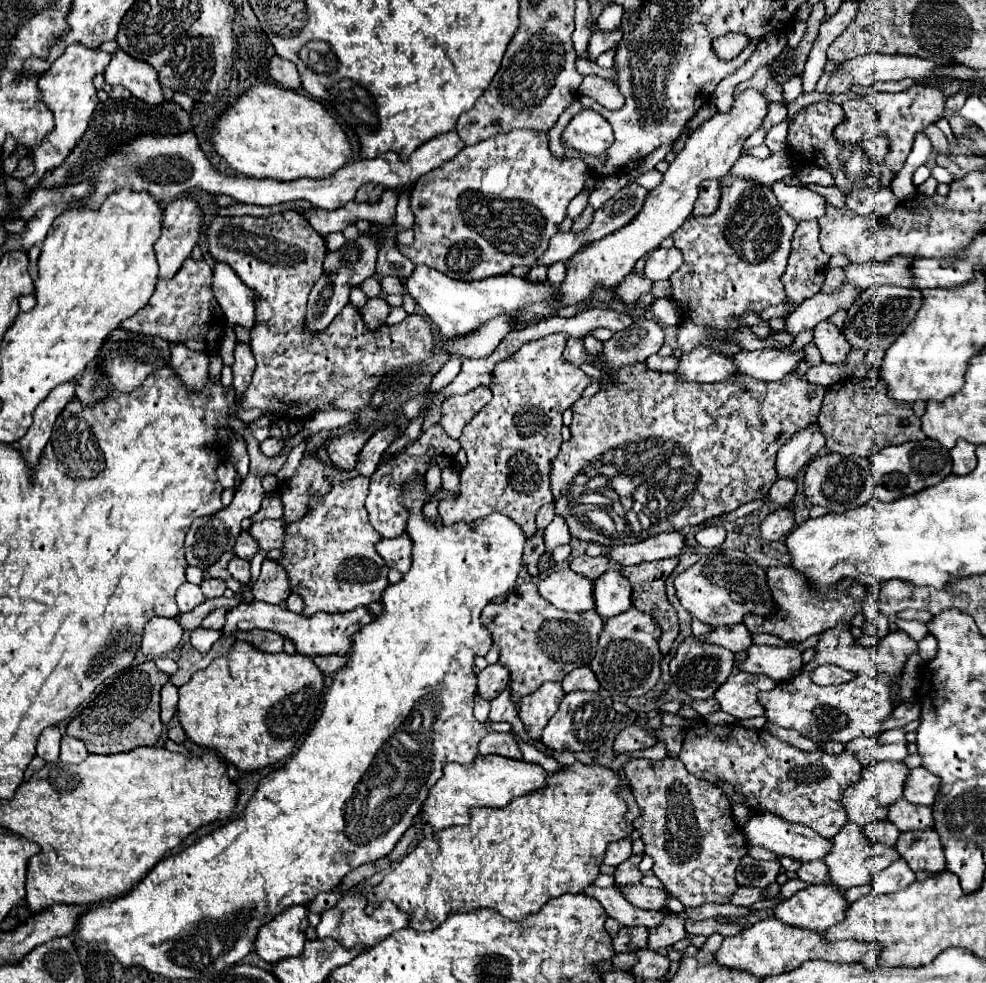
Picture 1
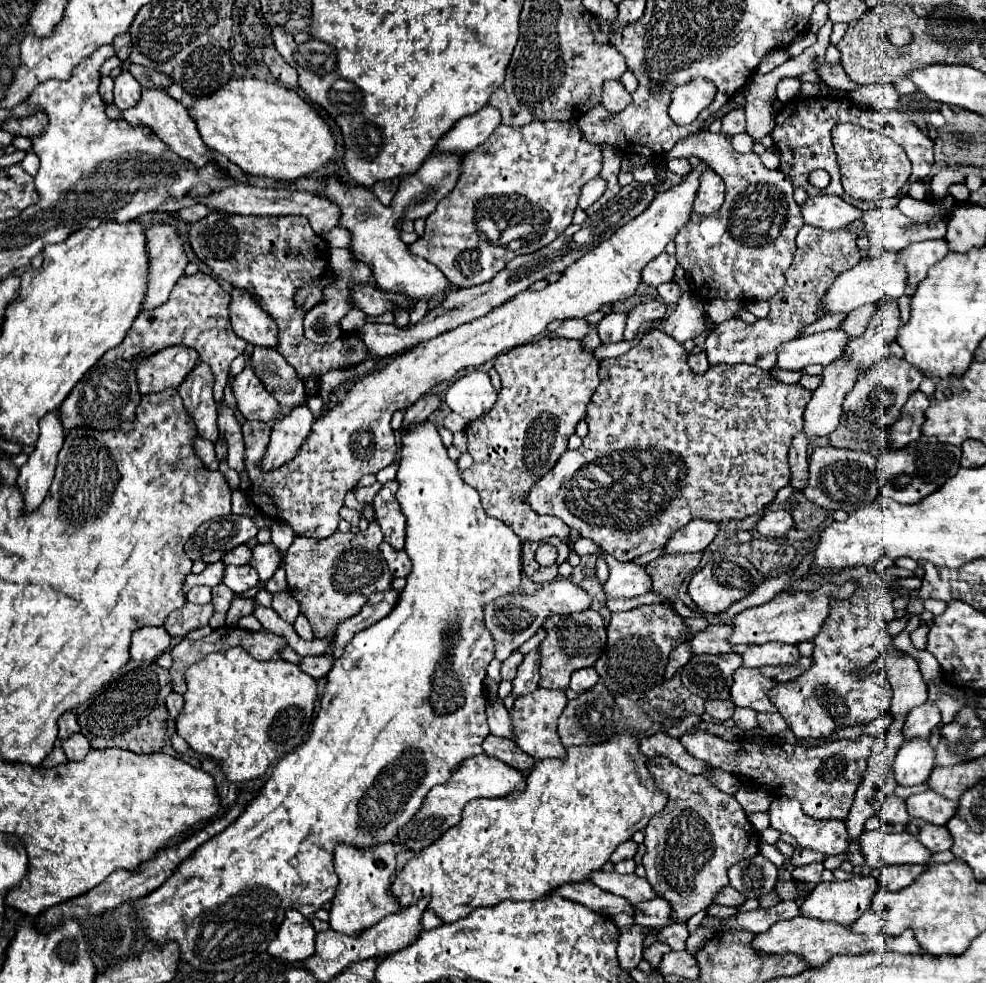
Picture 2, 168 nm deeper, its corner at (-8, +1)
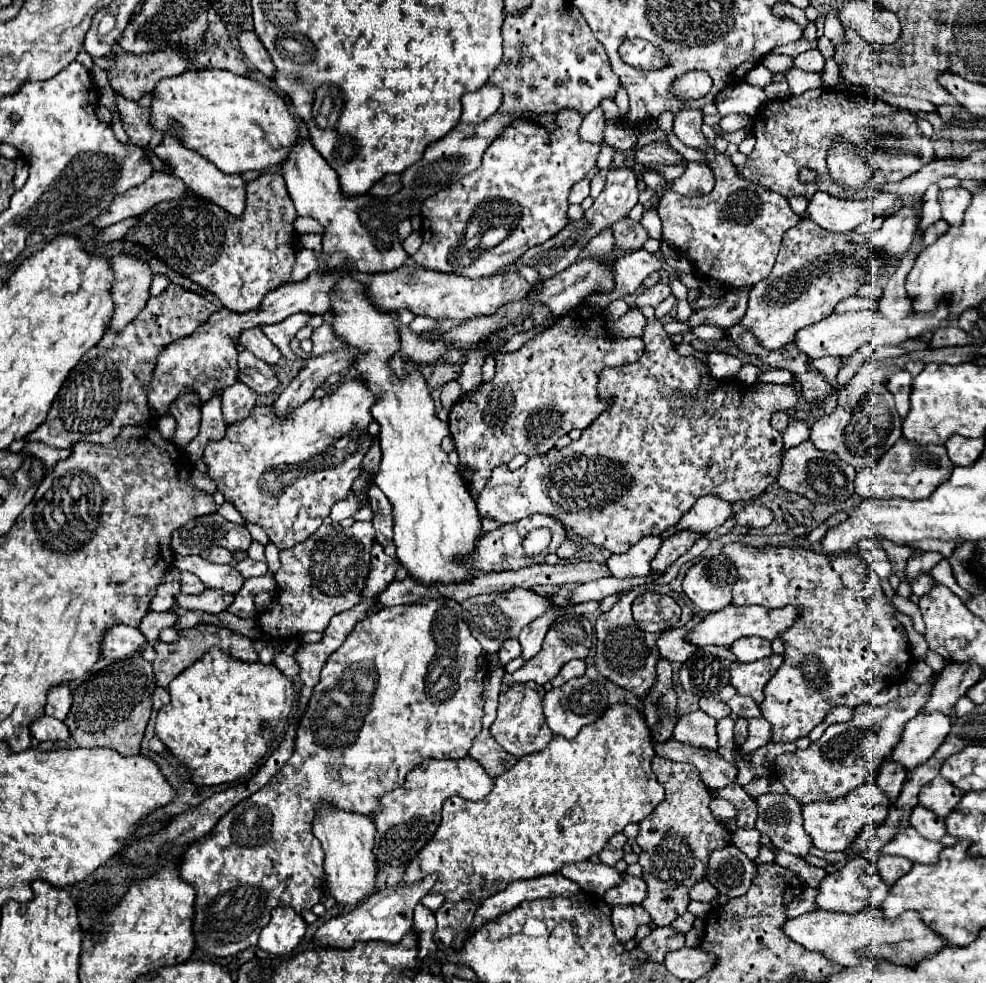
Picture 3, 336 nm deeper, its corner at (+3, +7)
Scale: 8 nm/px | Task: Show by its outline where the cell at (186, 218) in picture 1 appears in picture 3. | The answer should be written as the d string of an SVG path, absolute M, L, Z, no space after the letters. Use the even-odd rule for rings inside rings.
M128 251L114 257L112 269L116 269L116 289L112 289L116 313L110 329L120 331L144 309L150 299L150 283L154 273L146 257L132 255Z

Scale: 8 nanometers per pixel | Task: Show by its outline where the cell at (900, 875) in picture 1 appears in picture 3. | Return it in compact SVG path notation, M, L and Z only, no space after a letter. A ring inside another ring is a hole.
M880 855L876 865L884 883L892 885L898 877L902 877L904 873L910 871L912 861L908 861L904 857L896 857L896 855Z

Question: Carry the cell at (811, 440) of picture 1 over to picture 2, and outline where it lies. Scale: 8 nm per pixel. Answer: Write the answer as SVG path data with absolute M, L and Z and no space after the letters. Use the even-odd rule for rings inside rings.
M897 299L883 301L883 305L873 313L865 333L857 339L851 339L849 345L847 345L847 351L837 361L829 363L823 369L821 385L813 391L813 397L811 397L811 401L807 403L807 409L805 409L805 427L803 427L803 431L807 433L809 439L827 437L827 435L831 435L831 431L835 431L835 427L839 425L841 415L843 415L843 411L841 411L843 399L853 389L857 375L861 371L873 367L877 361L881 361L883 357L889 355L889 345L897 339L899 327L901 327L901 319L899 319Z

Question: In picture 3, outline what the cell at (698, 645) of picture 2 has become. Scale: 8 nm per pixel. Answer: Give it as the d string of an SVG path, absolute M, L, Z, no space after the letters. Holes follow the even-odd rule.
M695 613L692 620L686 623L684 627L664 631L664 633L660 635L660 639L656 641L658 651L660 651L660 657L664 657L664 659L668 659L668 661L672 661L672 663L684 663L684 661L698 649L698 647L692 645L686 637L688 637L688 633L692 631L692 627L698 625L700 621L701 618Z

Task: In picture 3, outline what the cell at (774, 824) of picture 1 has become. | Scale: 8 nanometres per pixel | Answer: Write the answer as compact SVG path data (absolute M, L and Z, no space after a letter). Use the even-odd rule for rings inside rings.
M870 779L864 785L856 787L848 797L840 801L816 801L800 805L802 819L804 819L804 831L812 837L814 847L822 851L844 851L866 825L880 825L886 819L890 801L884 797L884 791L878 789L878 785Z

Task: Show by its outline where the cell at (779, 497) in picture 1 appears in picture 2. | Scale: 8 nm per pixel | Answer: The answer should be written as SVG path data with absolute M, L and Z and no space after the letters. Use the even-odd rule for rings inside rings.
M803 431L795 435L795 439L791 441L789 465L791 465L791 485L795 485L795 489L803 489L807 483L807 445L809 439L807 435L803 435Z

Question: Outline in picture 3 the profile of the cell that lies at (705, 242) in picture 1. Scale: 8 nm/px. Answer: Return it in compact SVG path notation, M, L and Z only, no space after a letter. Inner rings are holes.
M684 107L674 117L674 135L684 145L688 145L692 149L698 149L700 153L706 155L706 163L712 169L714 177L716 177L716 185L714 185L712 193L708 193L704 197L687 198L672 189L664 193L664 197L658 205L658 215L662 219L662 241L668 241L678 251L682 251L690 261L694 261L692 263L696 267L694 271L704 281L708 281L708 279L718 281L726 289L740 289L740 287L756 285L758 281L768 277L768 273L772 271L778 249L780 249L780 243L782 243L782 235L788 227L792 227L800 221L800 215L796 215L792 211L786 197L762 187L760 183L750 183L750 181L742 179L742 175L734 167L730 155L728 153L718 153L716 147L712 147L710 141L704 137L700 127L702 127L702 111L700 109Z

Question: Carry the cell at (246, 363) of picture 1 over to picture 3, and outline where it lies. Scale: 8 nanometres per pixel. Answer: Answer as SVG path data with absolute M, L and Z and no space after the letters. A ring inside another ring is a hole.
M236 379L234 385L222 389L222 411L226 423L242 421L244 417L248 417L248 413L254 409L256 397L256 391L244 385L240 379Z

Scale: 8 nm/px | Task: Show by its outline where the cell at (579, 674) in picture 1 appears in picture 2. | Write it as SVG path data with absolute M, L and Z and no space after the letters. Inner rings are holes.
M587 667L583 671L575 671L575 675L571 675L571 689L575 693L583 693L583 691L589 691L595 687L595 683L599 681L599 675L593 667Z

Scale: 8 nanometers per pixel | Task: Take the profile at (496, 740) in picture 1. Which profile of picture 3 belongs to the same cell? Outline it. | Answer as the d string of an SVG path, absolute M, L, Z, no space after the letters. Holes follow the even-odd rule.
M482 729L478 733L476 741L472 741L468 755L474 761L478 761L488 771L490 777L498 777L498 775L506 773L516 763L516 757L512 757L510 753L500 749L500 745L494 741L494 737L490 735L488 729Z

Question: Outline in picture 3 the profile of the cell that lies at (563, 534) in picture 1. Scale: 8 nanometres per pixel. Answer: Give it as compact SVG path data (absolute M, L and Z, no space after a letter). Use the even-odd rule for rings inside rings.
M644 537L644 541L638 541L626 553L610 555L606 559L610 575L616 579L648 577L652 555L656 555L656 551L660 549L660 543L662 543L660 537Z

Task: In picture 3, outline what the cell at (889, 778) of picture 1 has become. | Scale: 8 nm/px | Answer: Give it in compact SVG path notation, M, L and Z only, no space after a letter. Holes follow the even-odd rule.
M920 713L904 725L890 759L904 769L914 769L928 761L950 733L950 719L940 713Z

